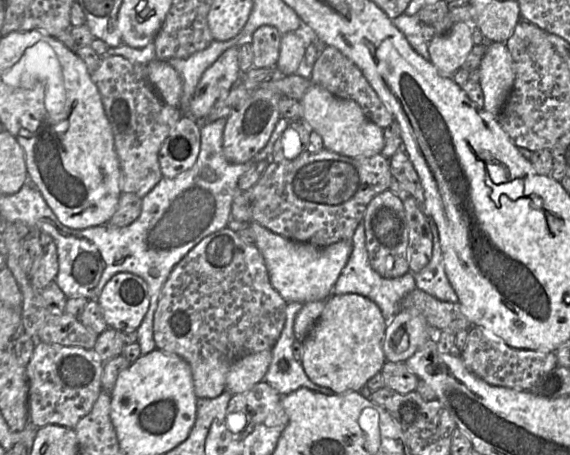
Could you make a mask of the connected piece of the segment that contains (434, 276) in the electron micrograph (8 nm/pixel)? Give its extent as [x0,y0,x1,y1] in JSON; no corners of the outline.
[414,219,458,303]

